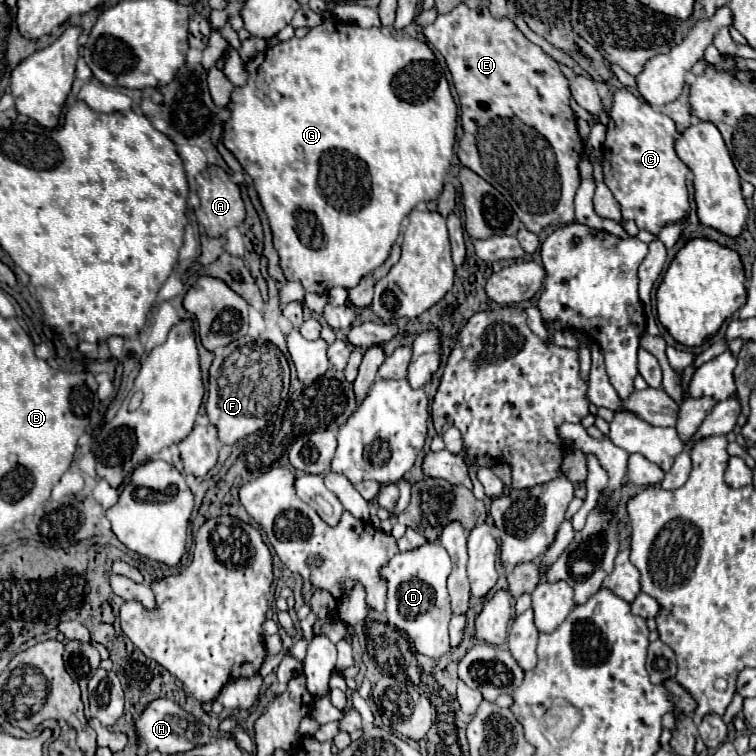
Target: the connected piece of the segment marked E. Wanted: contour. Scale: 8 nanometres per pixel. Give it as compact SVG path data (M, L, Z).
M460 4L450 14L438 16L432 24L428 24L424 28L424 36L444 56L458 92L464 130L458 144L460 162L496 186L496 190L510 192L512 200L520 208L518 216L522 224L534 234L540 234L540 230L550 224L560 226L574 222L574 194L580 186L578 162L582 158L584 144L576 130L576 116L570 110L568 80L562 76L558 62L540 46L526 40L526 36L509 19L492 18L484 6L472 10Z

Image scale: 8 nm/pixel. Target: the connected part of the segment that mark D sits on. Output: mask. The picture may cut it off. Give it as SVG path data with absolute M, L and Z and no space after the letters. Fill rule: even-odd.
M424 544L410 552L400 552L384 566L388 582L386 616L388 624L404 630L414 642L416 650L428 658L440 658L450 650L448 622L452 618L446 578L452 570L452 560L440 544Z

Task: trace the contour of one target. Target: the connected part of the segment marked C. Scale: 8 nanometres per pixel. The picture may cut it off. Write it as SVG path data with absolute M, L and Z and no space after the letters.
M616 90L602 150L604 184L620 202L622 218L634 220L638 228L654 234L666 224L680 222L690 212L686 188L688 166L676 154L676 136L678 130L672 118L654 110L630 90Z

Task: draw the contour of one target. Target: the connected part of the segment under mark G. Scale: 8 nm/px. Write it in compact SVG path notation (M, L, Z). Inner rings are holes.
M336 16L326 18L322 24L312 28L304 38L292 38L288 42L280 42L272 48L266 48L264 52L260 52L256 58L248 62L246 70L248 70L246 86L234 88L230 98L232 116L224 126L224 146L238 158L244 172L252 178L254 188L260 194L260 202L264 206L264 212L268 216L268 222L274 234L274 246L280 254L280 266L284 270L284 276L288 280L302 282L306 292L326 294L334 286L354 288L368 272L378 268L388 258L390 248L398 238L400 224L410 214L410 210L418 202L430 202L442 194L444 170L448 172L450 160L454 156L456 112L458 112L456 102L450 94L448 80L444 78L442 68L426 42L420 42L408 36L394 38L392 34L382 32L380 28L364 30L356 24L340 22L336 20ZM384 196L390 196L392 208L388 208L388 202L384 202Z

